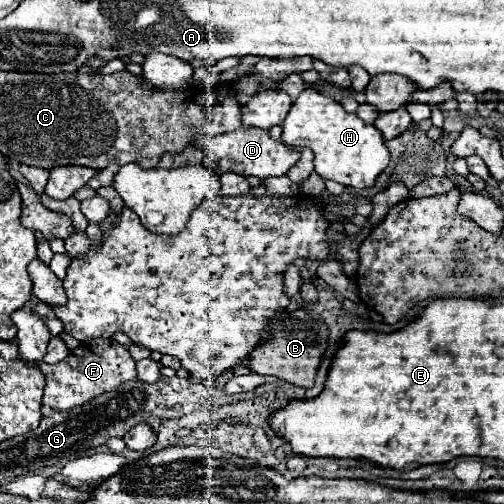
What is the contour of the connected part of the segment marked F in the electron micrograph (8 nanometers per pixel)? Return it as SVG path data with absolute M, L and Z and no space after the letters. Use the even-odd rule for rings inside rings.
M94 338L88 342L82 342L78 348L70 350L70 354L58 362L58 364L38 364L40 372L46 376L46 388L44 388L44 406L52 410L72 410L76 406L82 406L96 396L114 390L126 380L136 378L136 362L130 356L128 348L118 344L116 340L108 338Z

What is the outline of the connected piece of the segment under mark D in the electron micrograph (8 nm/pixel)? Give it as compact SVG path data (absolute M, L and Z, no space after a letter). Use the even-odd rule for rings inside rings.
M240 126L238 130L216 134L216 136L206 136L202 140L204 148L204 166L208 166L214 174L222 172L238 172L242 176L258 176L258 178L268 178L268 176L282 176L286 174L296 162L300 152L282 144L282 140L272 140L268 130L262 128L252 128L252 126Z

